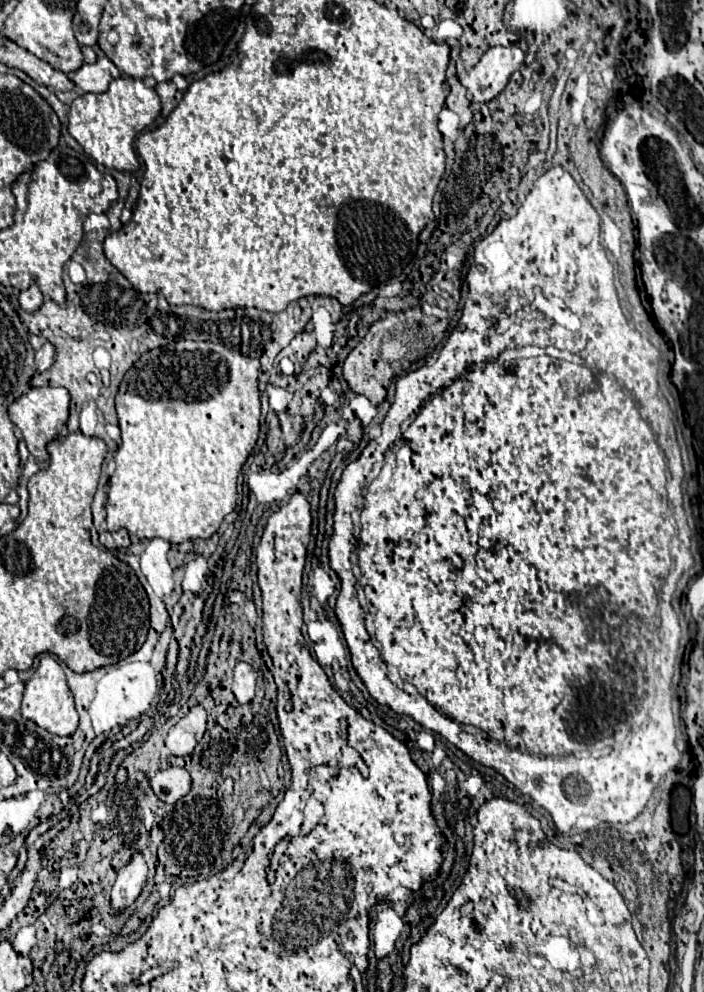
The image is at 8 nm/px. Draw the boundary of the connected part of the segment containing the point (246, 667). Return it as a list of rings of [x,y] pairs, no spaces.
[[[238,662],[234,668],[234,684],[232,692],[238,702],[250,702],[254,698],[254,686],[256,686],[256,672],[250,664]]]

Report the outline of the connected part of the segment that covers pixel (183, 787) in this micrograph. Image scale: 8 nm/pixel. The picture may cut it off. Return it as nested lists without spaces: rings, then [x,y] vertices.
[[[168,766],[164,770],[158,770],[150,778],[150,784],[152,784],[154,794],[162,802],[172,804],[172,802],[182,798],[190,790],[192,780],[190,780],[190,772],[186,768],[182,768],[182,766]]]

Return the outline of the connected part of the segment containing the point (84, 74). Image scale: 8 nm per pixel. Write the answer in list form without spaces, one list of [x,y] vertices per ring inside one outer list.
[[[102,56],[94,64],[82,64],[72,74],[72,82],[82,92],[106,92],[108,84],[118,76],[120,76],[118,68],[106,56]]]

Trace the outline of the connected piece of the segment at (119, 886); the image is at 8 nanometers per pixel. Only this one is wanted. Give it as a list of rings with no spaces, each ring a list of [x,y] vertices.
[[[136,850],[118,872],[118,878],[112,886],[112,906],[116,910],[124,910],[126,906],[130,906],[140,896],[146,876],[148,876],[146,858],[140,850]]]

